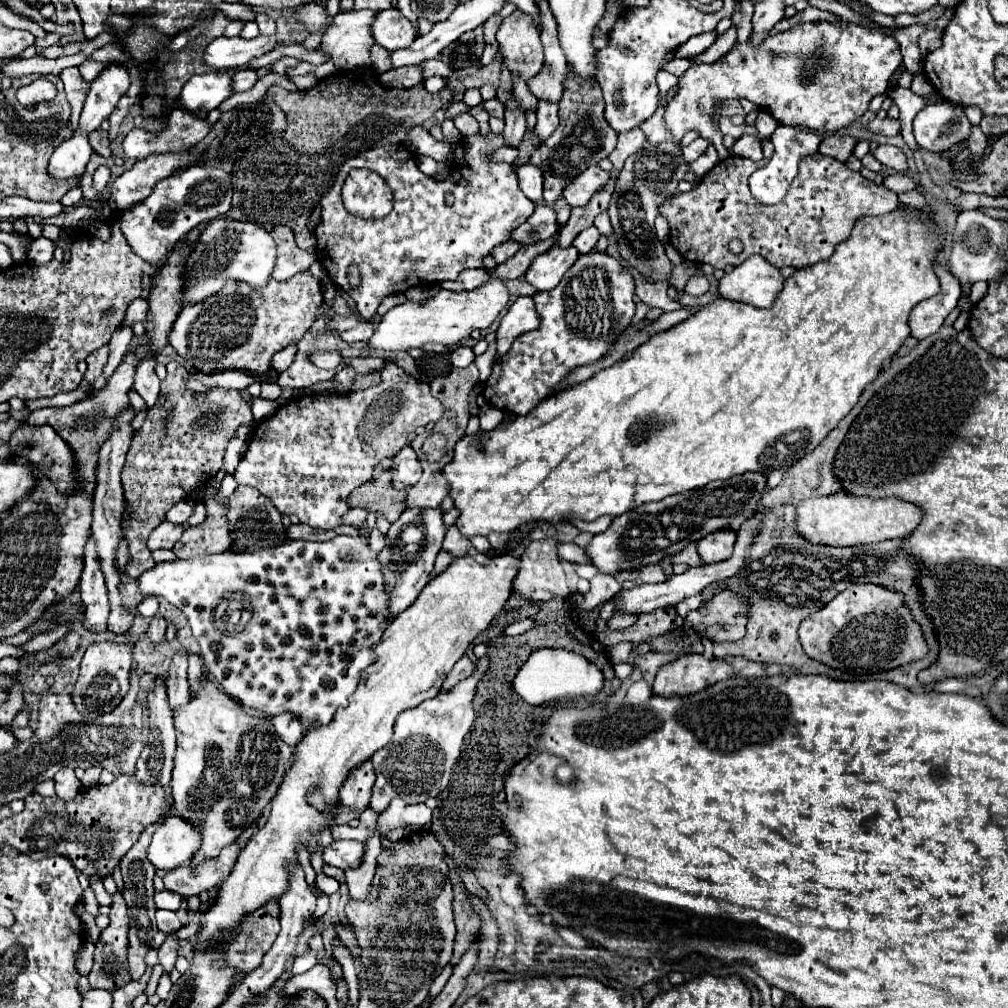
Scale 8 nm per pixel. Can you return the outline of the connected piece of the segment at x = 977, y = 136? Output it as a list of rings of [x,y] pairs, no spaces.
[[[972,126],[972,134],[970,134],[970,138],[966,142],[968,142],[968,148],[970,148],[972,156],[982,156],[986,152],[988,138],[982,134],[982,130],[978,126]]]

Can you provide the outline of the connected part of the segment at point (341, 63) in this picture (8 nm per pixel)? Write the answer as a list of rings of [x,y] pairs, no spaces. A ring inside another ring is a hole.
[[[350,10],[340,12],[326,30],[320,48],[332,56],[336,70],[354,70],[370,66],[372,22],[376,12]]]

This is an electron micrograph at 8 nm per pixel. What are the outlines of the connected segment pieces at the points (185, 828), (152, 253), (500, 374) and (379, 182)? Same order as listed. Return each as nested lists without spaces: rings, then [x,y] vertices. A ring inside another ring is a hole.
[[[168,816],[168,820],[164,820],[164,824],[160,824],[152,834],[148,862],[152,862],[152,866],[160,872],[168,872],[186,866],[198,846],[200,828],[178,816]]]
[[[190,166],[182,170],[182,174],[172,174],[170,178],[158,182],[154,192],[142,204],[128,210],[120,218],[120,228],[130,248],[140,258],[160,268],[172,246],[176,246],[182,236],[186,236],[200,222],[224,216],[232,208],[230,200],[232,178],[226,170],[216,166]]]
[[[592,250],[580,254],[554,290],[536,292],[532,300],[540,314],[540,326],[518,336],[512,348],[496,360],[490,378],[480,386],[482,396],[492,406],[518,416],[540,404],[570,370],[600,360],[616,340],[608,328],[626,330],[630,326],[634,316],[634,278],[616,258]]]
[[[366,168],[348,174],[342,200],[346,210],[360,218],[384,218],[392,210],[392,192],[388,184]]]

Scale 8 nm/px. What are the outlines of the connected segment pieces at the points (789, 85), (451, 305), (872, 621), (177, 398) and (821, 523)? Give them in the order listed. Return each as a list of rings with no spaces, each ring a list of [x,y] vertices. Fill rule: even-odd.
[[[844,18],[836,22],[816,20],[816,22],[798,22],[792,28],[768,36],[760,46],[752,42],[734,44],[734,48],[722,56],[714,64],[700,64],[692,66],[680,80],[678,80],[678,94],[666,102],[666,126],[672,130],[674,140],[682,140],[688,130],[698,130],[702,138],[714,144],[720,158],[726,158],[730,152],[722,144],[722,132],[714,124],[712,116],[716,106],[728,98],[752,98],[752,102],[766,110],[778,124],[784,126],[804,126],[810,130],[824,130],[836,132],[854,120],[858,120],[866,110],[874,96],[884,94],[888,88],[888,78],[892,72],[902,64],[900,44],[894,40],[890,32],[880,28],[862,26],[856,22],[848,22]]]
[[[490,280],[470,292],[440,290],[440,294],[426,304],[416,304],[408,300],[384,314],[384,318],[378,322],[374,336],[368,340],[368,346],[378,350],[406,352],[410,348],[420,348],[426,342],[458,344],[460,340],[468,338],[472,330],[484,330],[492,326],[500,312],[506,308],[508,300],[510,296],[502,280]]]
[[[850,584],[828,606],[808,616],[800,624],[798,636],[810,658],[852,676],[844,680],[866,680],[862,676],[910,664],[928,652],[920,626],[908,614],[902,596],[874,584]]]
[[[170,362],[168,378],[162,382],[160,390],[160,416],[146,416],[142,428],[134,436],[126,466],[122,470],[124,500],[132,502],[132,514],[124,522],[124,534],[128,534],[128,576],[138,578],[144,570],[150,570],[154,564],[152,554],[146,546],[150,532],[166,520],[166,512],[186,498],[202,480],[214,478],[222,466],[222,458],[228,446],[228,440],[234,436],[240,424],[252,424],[254,416],[250,404],[238,390],[216,388],[208,394],[192,394],[186,390],[188,372],[180,364]],[[168,404],[168,416],[164,420],[164,410]],[[162,456],[164,462],[156,462]]]
[[[836,492],[830,496],[818,496],[804,500],[796,508],[796,532],[814,546],[862,546],[882,540],[904,538],[910,534],[922,518],[922,510],[910,502],[898,498],[866,498],[850,496],[846,492]]]

